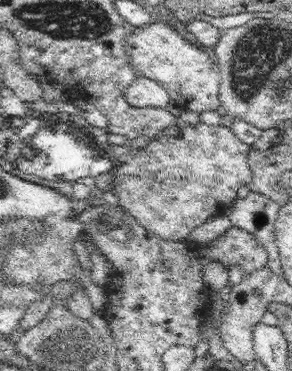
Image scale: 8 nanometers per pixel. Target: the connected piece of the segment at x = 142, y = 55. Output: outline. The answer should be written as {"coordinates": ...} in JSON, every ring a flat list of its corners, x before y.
{"coordinates":[[154,19,154,23,149,26,136,28,135,32,127,37,126,51,132,59,132,67,137,76,147,77,159,83,183,111,191,110,200,114,205,110,215,111,220,106,218,88,221,77,217,61,205,49,199,49,180,37,167,19]]}

